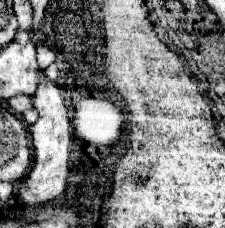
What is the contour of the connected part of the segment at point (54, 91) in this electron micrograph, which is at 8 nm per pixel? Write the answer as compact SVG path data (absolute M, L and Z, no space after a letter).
M45 70L39 72L39 86L33 96L35 108L39 110L39 120L31 126L35 164L31 172L19 184L19 196L25 204L45 204L55 200L65 190L65 178L69 174L69 112L63 108L61 88L47 80Z

